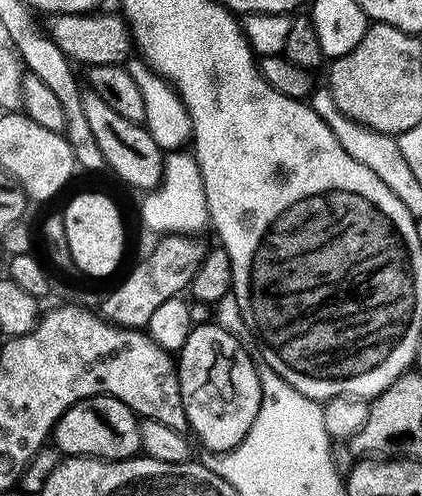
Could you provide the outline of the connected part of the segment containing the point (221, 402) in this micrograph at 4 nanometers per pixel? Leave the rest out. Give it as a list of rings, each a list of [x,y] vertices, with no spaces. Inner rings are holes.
[[[207,320],[202,326],[194,325],[179,351],[181,359],[175,362],[177,379],[181,389],[181,399],[190,431],[213,452],[228,452],[235,449],[247,436],[251,424],[261,407],[261,375],[259,366],[253,363],[251,355],[245,351],[244,341],[240,337],[225,332],[213,320]]]

